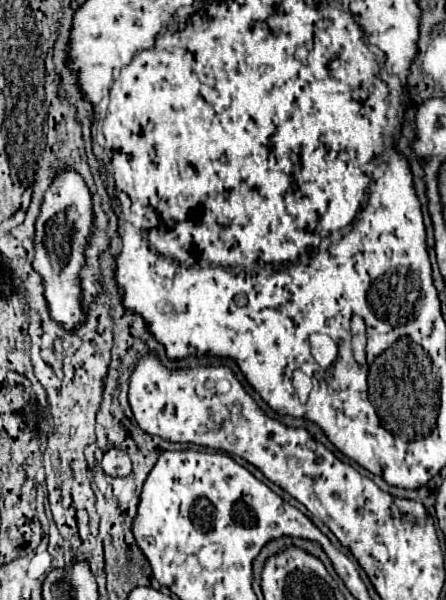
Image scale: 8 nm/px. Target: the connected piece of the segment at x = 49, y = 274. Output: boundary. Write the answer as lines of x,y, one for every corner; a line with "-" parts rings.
72,168
60,172
44,196
42,212
36,222
34,268
44,278
46,286
44,296
48,300
52,318
60,322
66,330
78,328
86,320
86,312
82,310
80,302
78,272
84,264
84,246
90,236
90,224
92,224
92,202
82,176

